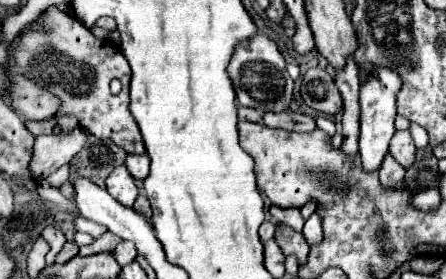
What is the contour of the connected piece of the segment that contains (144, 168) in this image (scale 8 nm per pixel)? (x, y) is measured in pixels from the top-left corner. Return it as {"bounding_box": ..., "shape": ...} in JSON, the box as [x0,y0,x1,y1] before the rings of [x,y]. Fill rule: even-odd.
{"bounding_box":[126,155,150,181],"shape":[[[128,155],[126,157],[126,169],[138,181],[142,181],[148,175],[148,163],[150,163],[148,155]]]}

